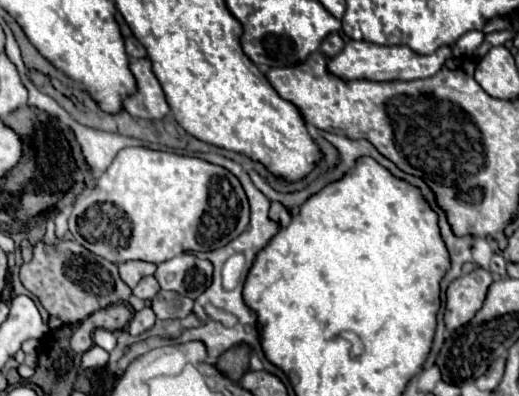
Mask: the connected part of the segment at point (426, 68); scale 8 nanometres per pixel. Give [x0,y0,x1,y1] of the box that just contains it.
[329,40,451,80]

